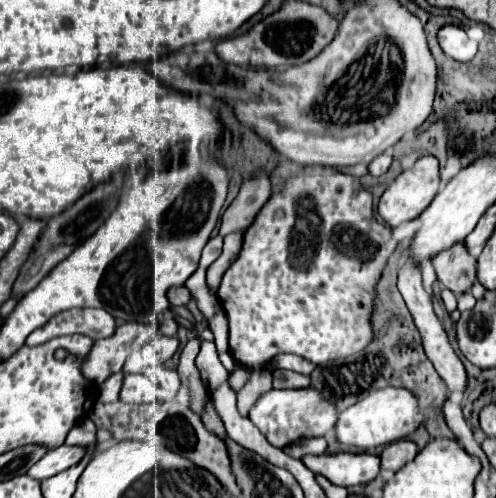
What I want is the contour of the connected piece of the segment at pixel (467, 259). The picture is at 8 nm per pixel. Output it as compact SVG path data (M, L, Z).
M464 242L446 248L432 258L438 280L454 294L462 294L472 288L476 280L476 258L464 248Z

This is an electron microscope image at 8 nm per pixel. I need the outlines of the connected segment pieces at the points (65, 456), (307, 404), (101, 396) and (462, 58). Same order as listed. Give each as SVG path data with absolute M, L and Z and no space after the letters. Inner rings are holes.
M60 446L56 450L50 450L46 456L42 456L30 470L28 470L28 476L36 478L36 480L44 480L44 478L50 478L66 468L70 468L72 464L80 462L84 458L86 450L84 448L78 448L78 446Z
M300 388L300 390L270 390L264 394L254 408L250 410L250 420L254 426L268 438L268 442L276 448L284 448L300 438L326 436L338 420L338 410L332 402L324 400L316 388Z
M112 374L104 384L98 386L98 400L100 402L116 402L122 388L122 374Z
M444 24L438 30L438 44L450 58L458 62L470 62L478 50L478 44L474 44L456 24Z

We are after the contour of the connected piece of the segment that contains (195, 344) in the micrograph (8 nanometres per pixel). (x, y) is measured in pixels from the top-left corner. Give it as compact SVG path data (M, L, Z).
M192 338L180 354L178 372L182 378L182 392L186 392L190 396L190 408L196 414L202 414L202 406L204 406L204 398L206 398L206 386L200 378L196 364L194 364L198 352L200 352L200 338Z

